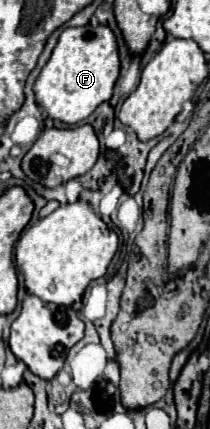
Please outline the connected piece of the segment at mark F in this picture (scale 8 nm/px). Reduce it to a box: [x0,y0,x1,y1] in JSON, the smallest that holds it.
[34,26,120,124]

